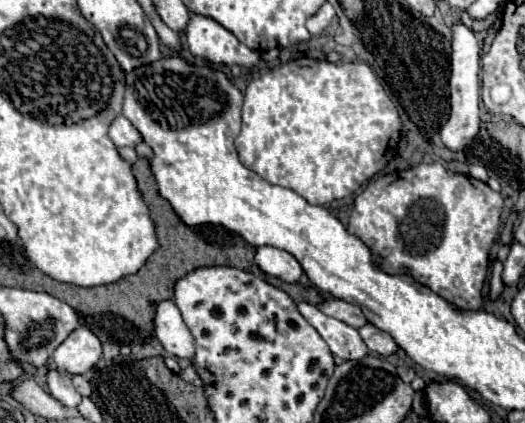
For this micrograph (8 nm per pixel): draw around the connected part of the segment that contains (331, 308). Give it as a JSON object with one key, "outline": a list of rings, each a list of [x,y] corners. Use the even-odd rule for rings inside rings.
{"outline":[[[326,297],[318,307],[320,307],[322,313],[326,313],[330,317],[336,317],[336,319],[348,323],[350,327],[356,327],[358,329],[358,327],[362,327],[366,323],[366,317],[362,315],[362,311],[356,305],[344,301],[344,299]]]}

